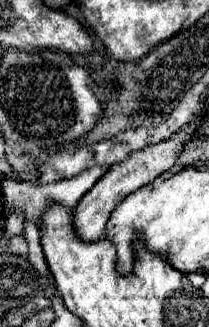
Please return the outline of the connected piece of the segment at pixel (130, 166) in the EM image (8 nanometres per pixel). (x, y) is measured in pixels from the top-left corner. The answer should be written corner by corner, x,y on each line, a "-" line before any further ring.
185,128
185,132
181,132
181,136
169,140
165,144
157,144
157,148
145,148
145,152
135,152
133,156
129,156
129,160
113,164
113,168
73,208
73,230
77,232
77,236
81,236
81,240
97,242
103,236
103,232
105,232
105,224
109,220
109,214
113,212
113,208
125,196
129,196
131,192
139,190
141,186
153,182
165,170
173,168
181,148
185,146
185,138
187,136
193,136
193,128

